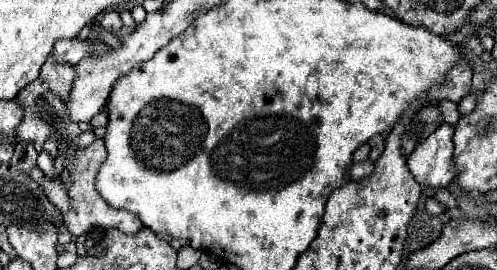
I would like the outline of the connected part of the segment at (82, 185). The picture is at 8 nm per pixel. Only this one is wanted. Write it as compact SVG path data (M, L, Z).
M87 147L83 151L83 157L69 157L69 165L67 165L67 171L69 171L67 195L71 199L71 209L63 215L63 225L75 237L87 235L93 227L99 227L103 231L107 231L107 229L119 229L125 235L135 235L143 227L143 223L139 221L137 215L133 215L129 211L123 211L123 209L121 211L119 209L111 209L103 201L103 197L99 197L99 193L95 191L93 179L95 179L95 173L97 173L99 165L103 163L103 157L105 157L105 147Z

